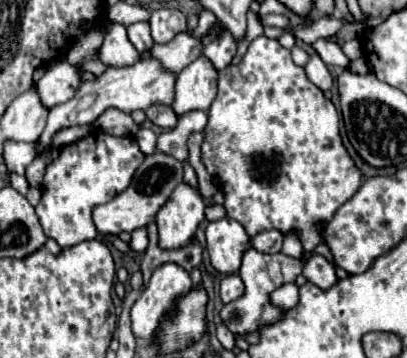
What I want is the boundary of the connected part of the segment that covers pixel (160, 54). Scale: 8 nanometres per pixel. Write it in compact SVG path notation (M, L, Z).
M177 34L169 44L153 44L149 50L149 56L159 60L167 72L179 74L185 66L189 66L193 60L197 60L201 54L201 42L199 38L193 38L189 34Z

